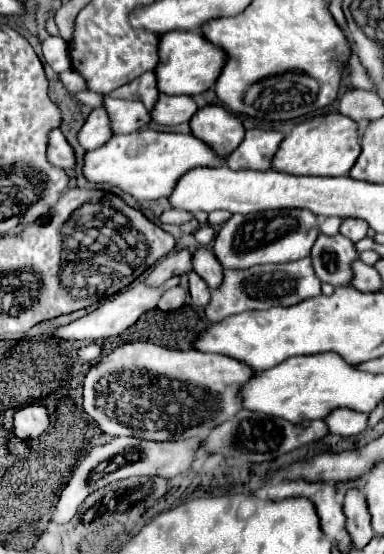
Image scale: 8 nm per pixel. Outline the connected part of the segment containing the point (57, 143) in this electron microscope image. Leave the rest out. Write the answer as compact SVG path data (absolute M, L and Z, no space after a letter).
M53 130L49 136L49 162L55 166L61 166L63 170L70 176L69 187L76 186L75 180L75 150L73 146L67 142L67 138L63 136L61 130Z

